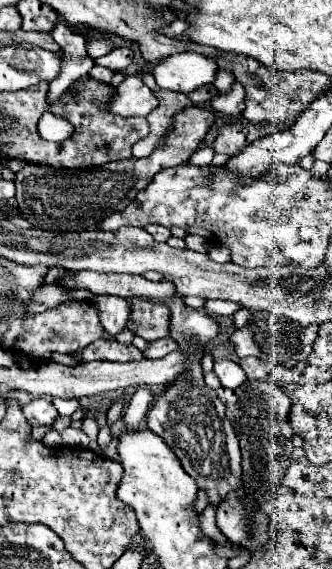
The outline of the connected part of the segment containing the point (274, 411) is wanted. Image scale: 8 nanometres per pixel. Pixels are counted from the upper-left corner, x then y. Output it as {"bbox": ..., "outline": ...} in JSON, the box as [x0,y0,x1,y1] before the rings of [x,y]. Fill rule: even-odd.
{"bbox":[217,380,293,552],"outline":[[[247,380],[239,388],[221,386],[217,388],[217,396],[227,406],[227,418],[239,438],[241,456],[243,456],[241,484],[231,494],[227,494],[223,502],[219,502],[217,526],[233,544],[237,542],[239,546],[255,552],[255,550],[267,548],[275,540],[271,518],[259,506],[263,500],[261,492],[269,490],[267,466],[279,460],[281,470],[285,470],[291,464],[291,452],[285,450],[285,446],[291,444],[291,438],[293,438],[293,428],[289,422],[291,400],[285,396],[285,390],[281,386],[275,386],[271,382],[257,382],[257,380]]]}

